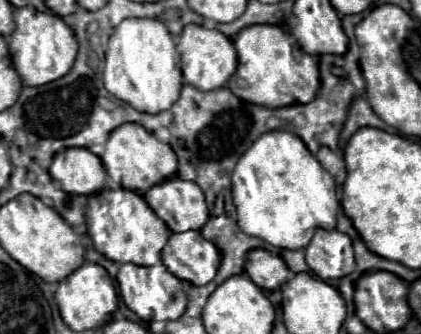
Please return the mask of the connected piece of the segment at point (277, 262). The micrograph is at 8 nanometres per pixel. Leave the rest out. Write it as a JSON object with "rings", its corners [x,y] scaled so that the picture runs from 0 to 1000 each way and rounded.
{"rings":[[[620,743],[591,754],[582,814],[625,868],[658,868],[686,832],[682,790],[663,766]]]}

